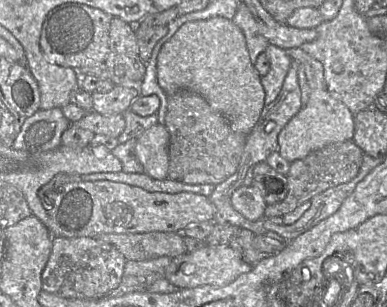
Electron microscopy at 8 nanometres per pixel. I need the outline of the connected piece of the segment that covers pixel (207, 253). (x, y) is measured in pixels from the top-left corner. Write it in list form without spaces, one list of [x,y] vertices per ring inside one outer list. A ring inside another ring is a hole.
[[[206,244],[200,249],[185,252],[172,258],[166,268],[165,278],[179,289],[204,285],[223,286],[233,281],[240,274],[248,272],[251,267],[228,244],[215,246]]]

